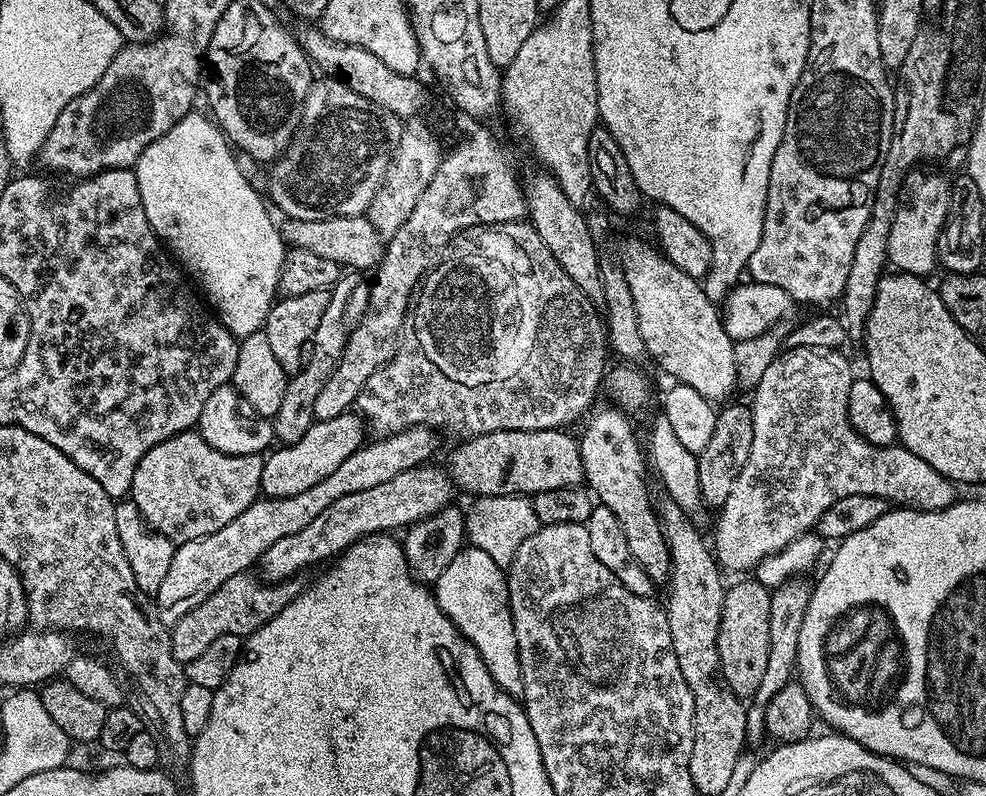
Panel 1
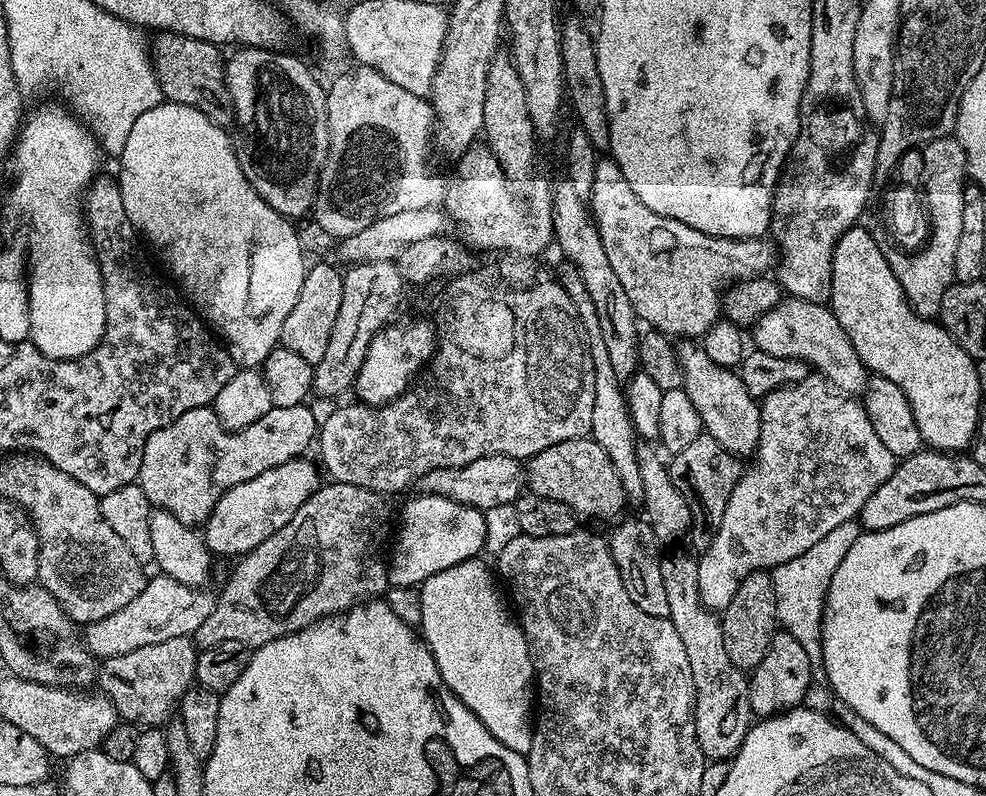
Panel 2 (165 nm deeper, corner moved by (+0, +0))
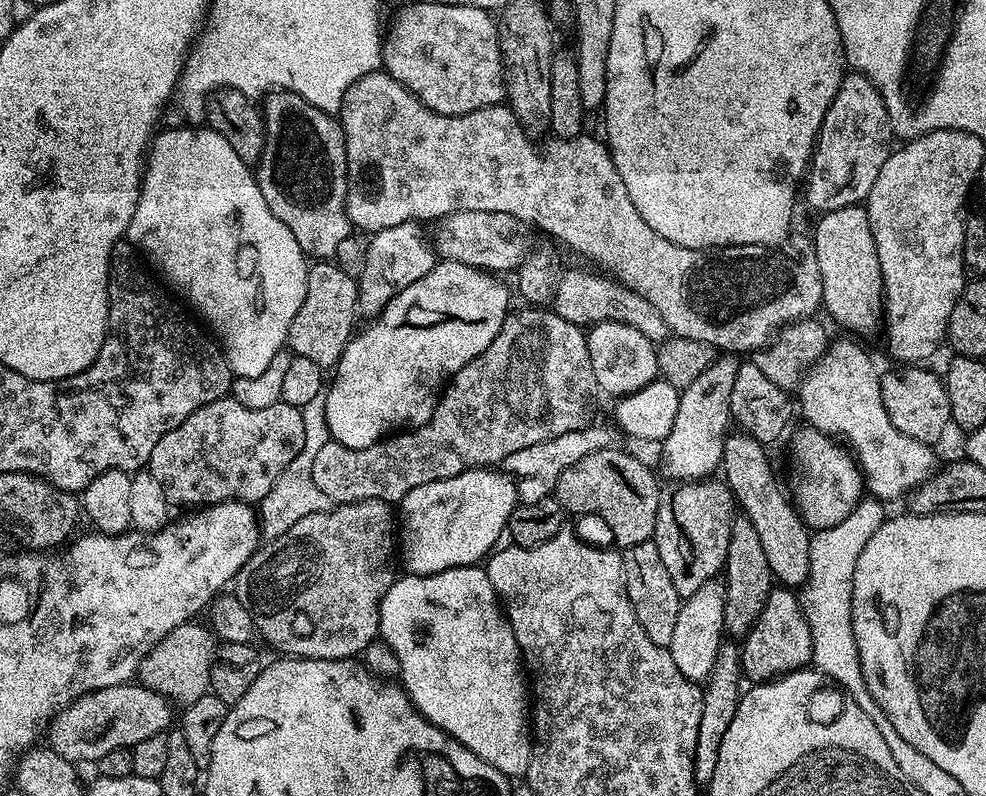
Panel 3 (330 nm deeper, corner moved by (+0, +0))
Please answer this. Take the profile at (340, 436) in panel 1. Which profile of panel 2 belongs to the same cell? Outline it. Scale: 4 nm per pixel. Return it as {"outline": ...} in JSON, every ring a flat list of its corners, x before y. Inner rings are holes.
{"outline":[[308,458,282,462,280,466,274,466,274,470,258,474,258,478,250,478,250,482,228,488,226,494,218,498,214,510,202,525,204,545,209,553,239,558,266,542,270,534,282,530,282,526,286,526,286,522,298,514,298,506,313,496,322,483,321,469,313,464]]}

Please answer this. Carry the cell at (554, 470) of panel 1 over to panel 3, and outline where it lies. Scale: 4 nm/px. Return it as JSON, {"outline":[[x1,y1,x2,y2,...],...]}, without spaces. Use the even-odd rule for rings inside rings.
{"outline":[[613,446,606,450,598,450,594,454,586,454,582,462,574,462,574,466,570,466,570,470,564,471,562,478,558,478,554,498,564,507,565,513,597,516,598,519,604,520,605,526,612,531,613,538,620,543,619,547,625,549,655,537,660,489,661,485,656,484,655,474,638,457,623,452,620,446]]}

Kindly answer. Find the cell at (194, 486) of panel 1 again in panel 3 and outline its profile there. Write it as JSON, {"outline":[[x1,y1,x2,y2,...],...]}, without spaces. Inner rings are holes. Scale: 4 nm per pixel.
{"outline":[[231,398,215,400,194,410,194,414,186,418,186,422,174,426,174,430,158,438,158,446,154,446,154,454,150,454,147,462,147,471,158,478,158,483,162,485,168,503,172,506,207,506,227,500,242,500,245,504,259,505,266,494,270,493,278,476,302,449,305,437,302,416,301,409,283,402,266,406,262,410,250,410,250,406,242,406,242,402]]}

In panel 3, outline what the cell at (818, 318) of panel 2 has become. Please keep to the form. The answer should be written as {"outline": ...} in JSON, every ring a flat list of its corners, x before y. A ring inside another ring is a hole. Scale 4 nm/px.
{"outline":[[833,339,828,345,827,352,812,365,810,369,810,377,801,379,798,385,798,393,800,392,800,400,798,396,798,408,804,411,804,416,811,427,818,429,819,432,824,432,825,435,833,437,841,442,843,442,850,449,855,461,860,465,860,471,864,474,864,487,875,499,881,502,889,502,888,500,896,500,899,496,907,497,917,486,922,483,922,481,928,479,933,472,937,471,938,463,936,464,936,456,931,447,922,442,914,442,914,438,906,438,906,434,902,434,902,430,898,430,898,426,894,426,894,422,890,422,890,414,886,414,886,406,882,406,882,390,880,389,880,378,882,372,881,369,876,369,876,364,859,348,858,345,854,344,850,340,836,340]]}

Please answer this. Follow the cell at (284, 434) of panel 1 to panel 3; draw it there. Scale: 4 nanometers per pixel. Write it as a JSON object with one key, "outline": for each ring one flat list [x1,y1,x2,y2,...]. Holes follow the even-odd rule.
{"outline":[[419,223,390,226,381,232,371,233,367,241,365,265,358,279,358,302,356,303,361,317,375,318,406,286,414,286,418,278,426,278,437,262,436,249,424,237]]}

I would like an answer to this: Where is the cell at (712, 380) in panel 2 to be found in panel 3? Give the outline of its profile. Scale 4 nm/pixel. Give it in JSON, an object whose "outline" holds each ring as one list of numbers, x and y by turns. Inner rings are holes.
{"outline":[[736,430,725,436,722,480,732,492,739,511,747,516,754,530,758,530,758,542,762,542,762,551,766,553,773,577,783,587,796,590,807,582,810,574,810,529,785,489,784,492,780,489,764,452,767,452,765,445,745,432]]}

